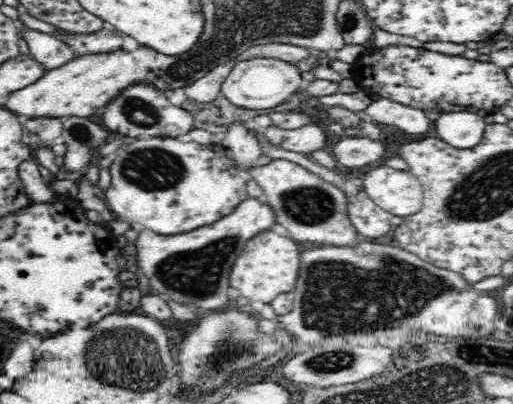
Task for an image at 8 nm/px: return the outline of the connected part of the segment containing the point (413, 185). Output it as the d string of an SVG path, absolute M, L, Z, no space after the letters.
M378 166L366 172L362 180L368 196L393 217L415 215L422 207L423 187L410 169Z

